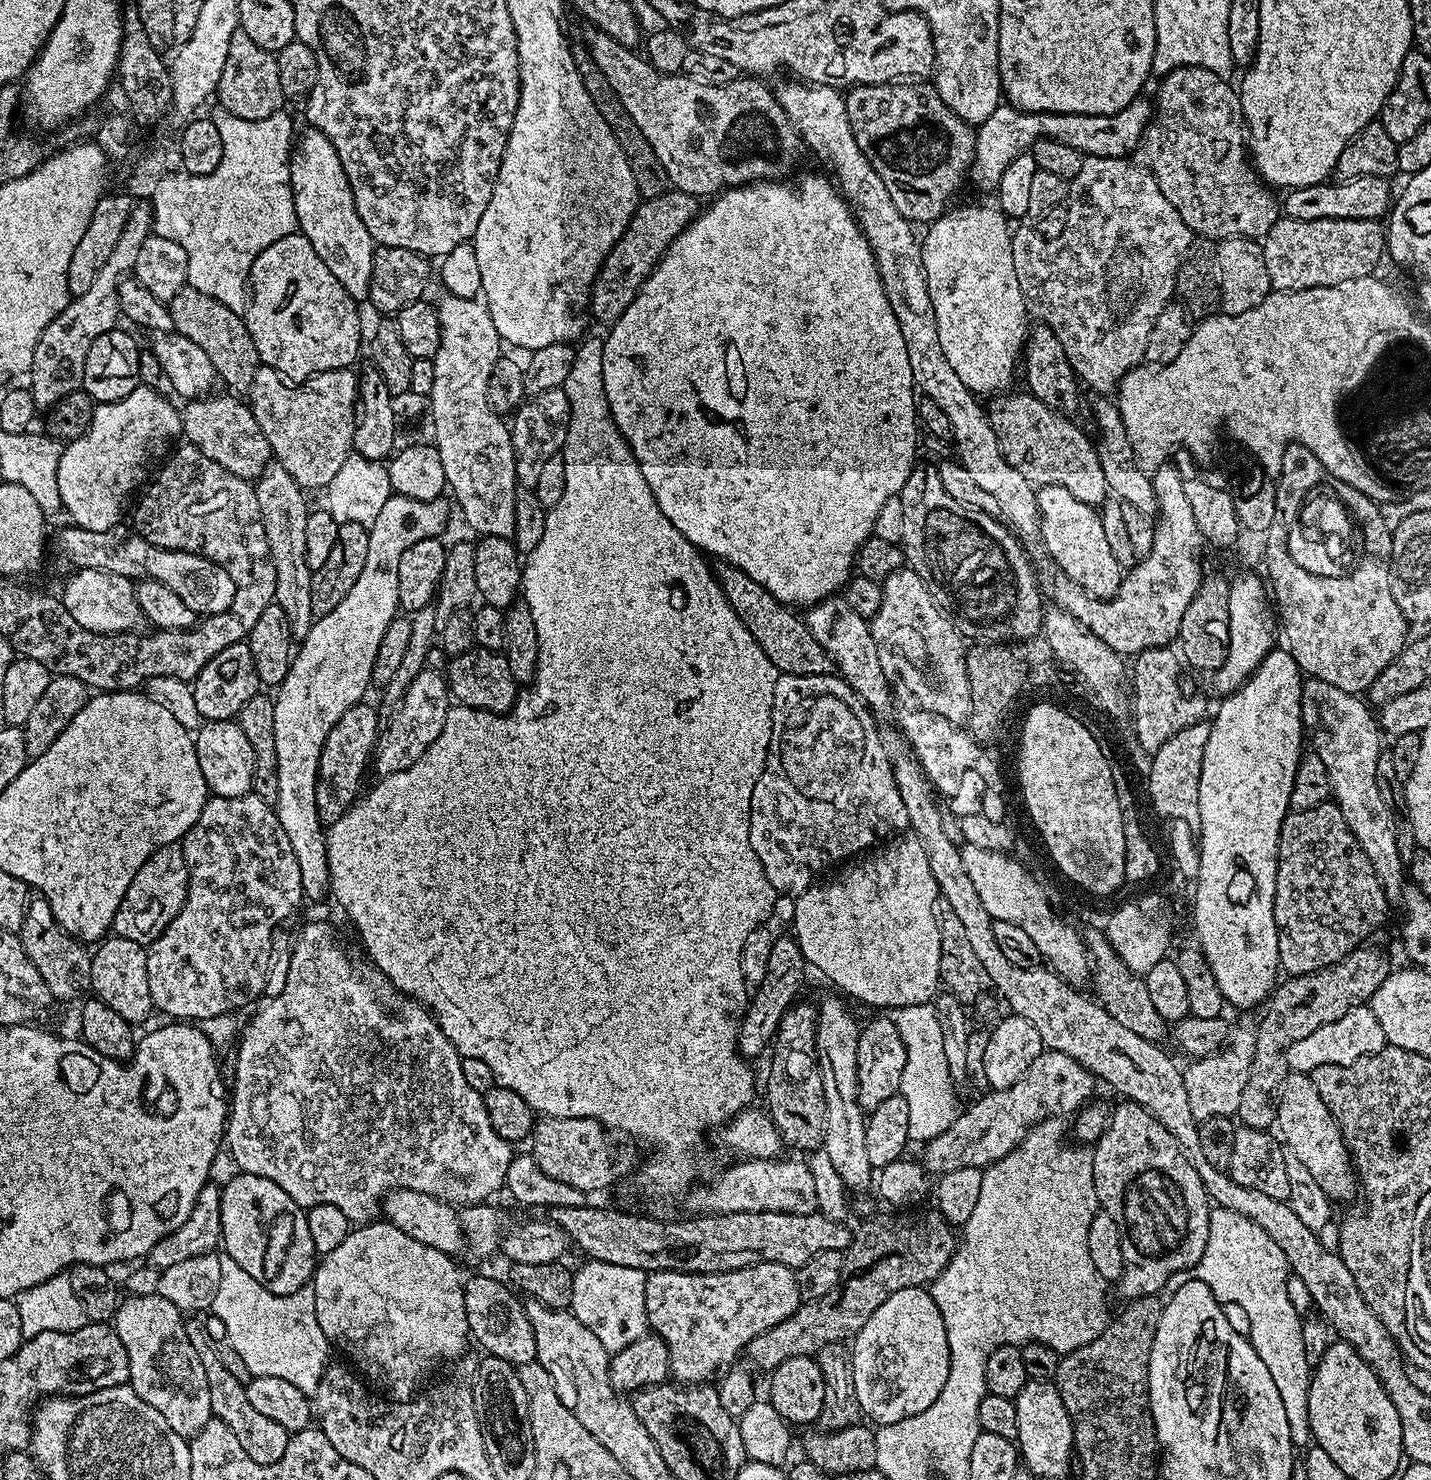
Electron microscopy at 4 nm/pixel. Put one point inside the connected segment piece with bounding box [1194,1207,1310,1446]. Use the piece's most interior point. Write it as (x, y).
(1249, 1270)

